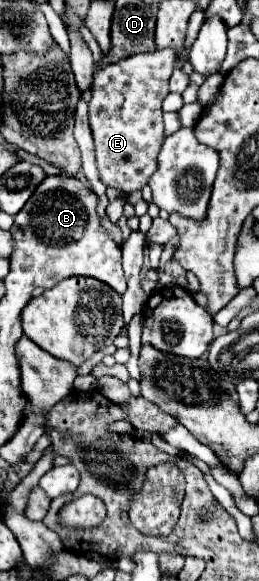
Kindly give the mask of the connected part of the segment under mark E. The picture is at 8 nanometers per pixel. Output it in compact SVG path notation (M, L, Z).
M157 50L107 64L95 74L89 122L95 136L99 176L105 186L123 192L141 190L157 170L157 156L165 140L161 102L169 94L169 78L175 64L175 50Z

